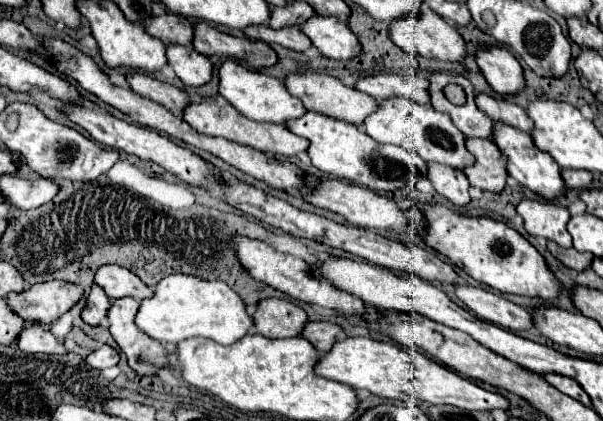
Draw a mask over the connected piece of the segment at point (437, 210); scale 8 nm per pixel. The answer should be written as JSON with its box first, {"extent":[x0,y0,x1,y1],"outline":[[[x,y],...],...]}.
{"extent":[421,204,561,302],"outline":[[[423,204],[421,212],[425,212],[425,218],[429,222],[429,228],[423,236],[427,246],[447,256],[453,264],[463,268],[473,280],[487,284],[503,294],[541,298],[543,302],[551,302],[557,298],[561,282],[549,270],[545,258],[517,230],[501,222],[495,222],[489,216],[463,216],[439,204]]]}

